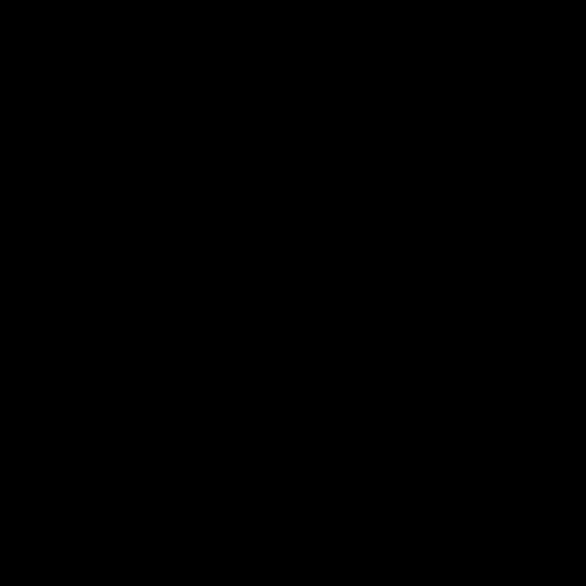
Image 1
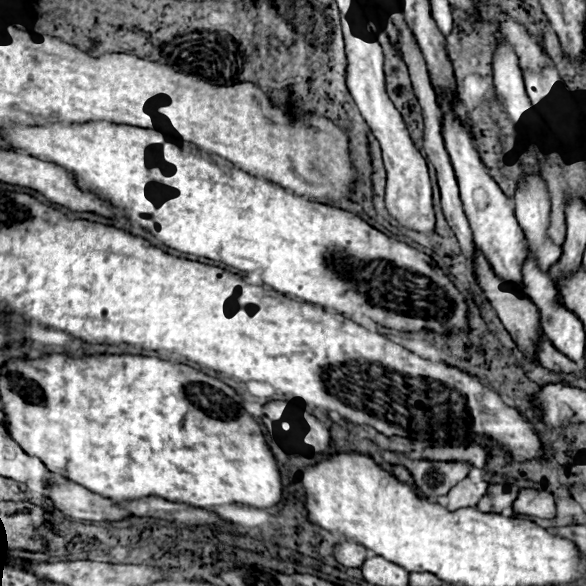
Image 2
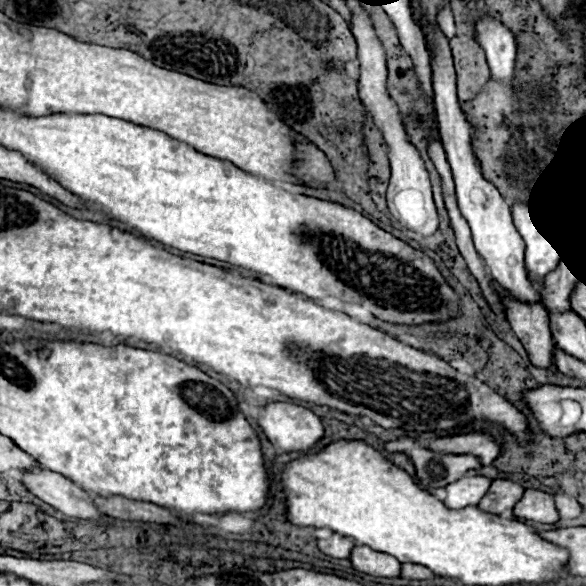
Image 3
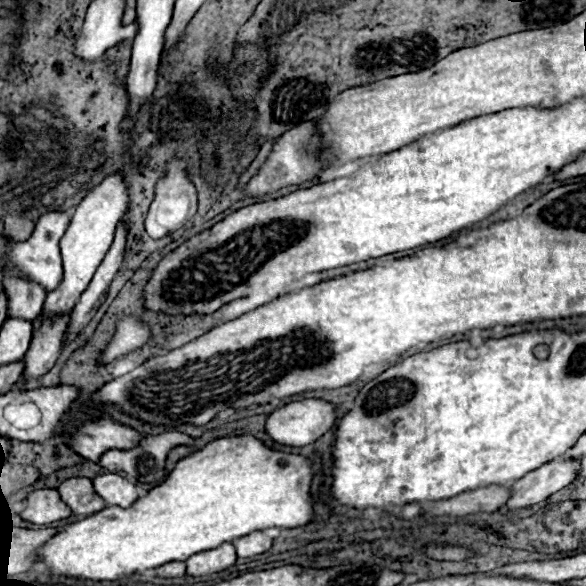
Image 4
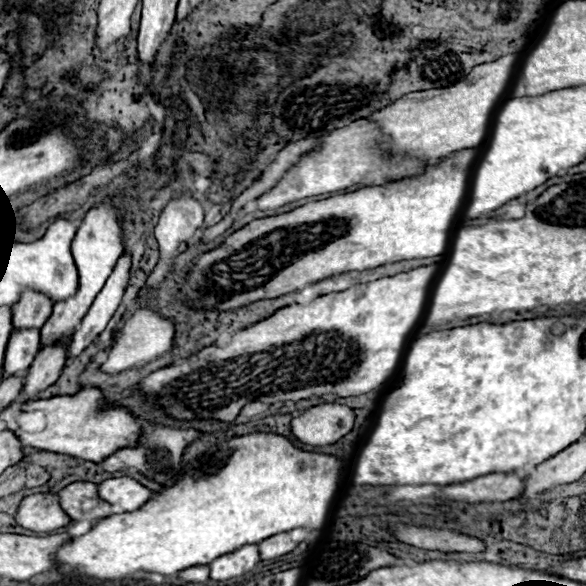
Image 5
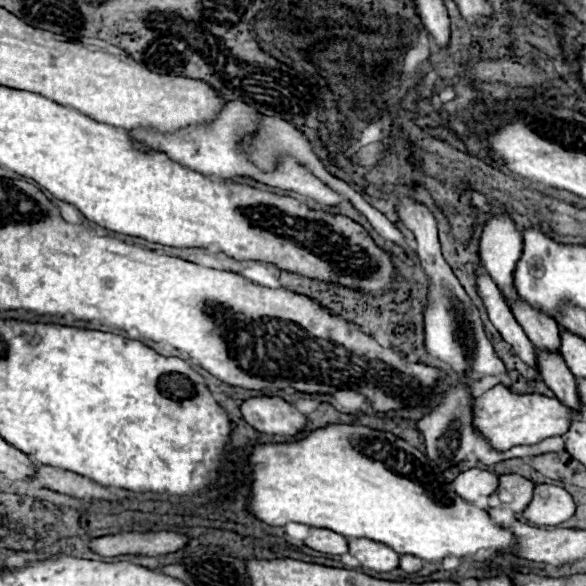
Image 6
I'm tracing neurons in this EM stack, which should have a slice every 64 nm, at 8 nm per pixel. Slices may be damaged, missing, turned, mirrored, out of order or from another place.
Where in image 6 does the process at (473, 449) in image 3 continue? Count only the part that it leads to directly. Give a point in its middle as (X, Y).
(506, 419)

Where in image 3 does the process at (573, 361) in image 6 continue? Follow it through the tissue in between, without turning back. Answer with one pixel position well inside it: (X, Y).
(570, 332)

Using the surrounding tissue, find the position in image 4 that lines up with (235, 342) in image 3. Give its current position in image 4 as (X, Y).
(350, 342)

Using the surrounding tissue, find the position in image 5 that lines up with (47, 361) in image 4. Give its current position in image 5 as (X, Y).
(57, 366)

